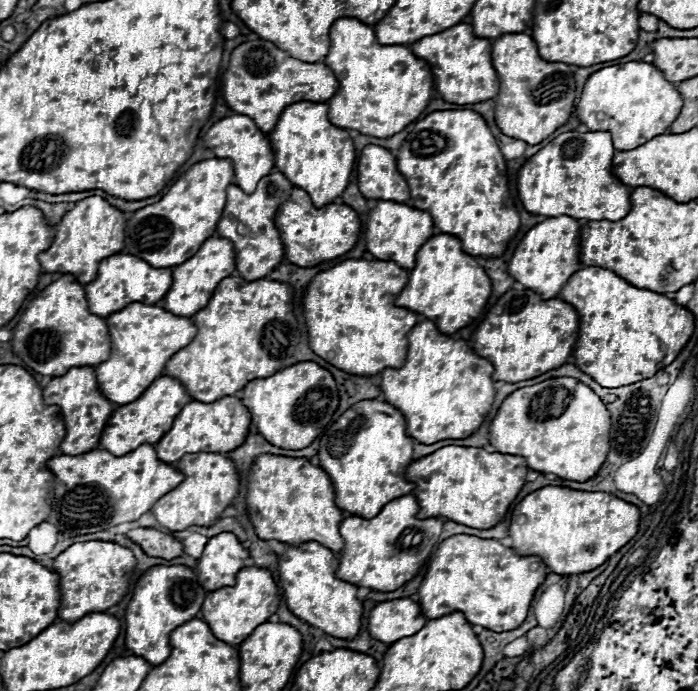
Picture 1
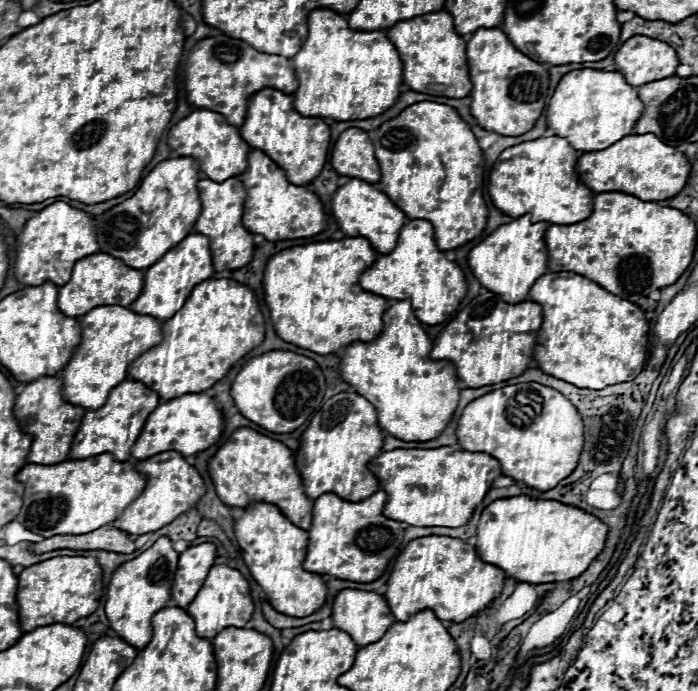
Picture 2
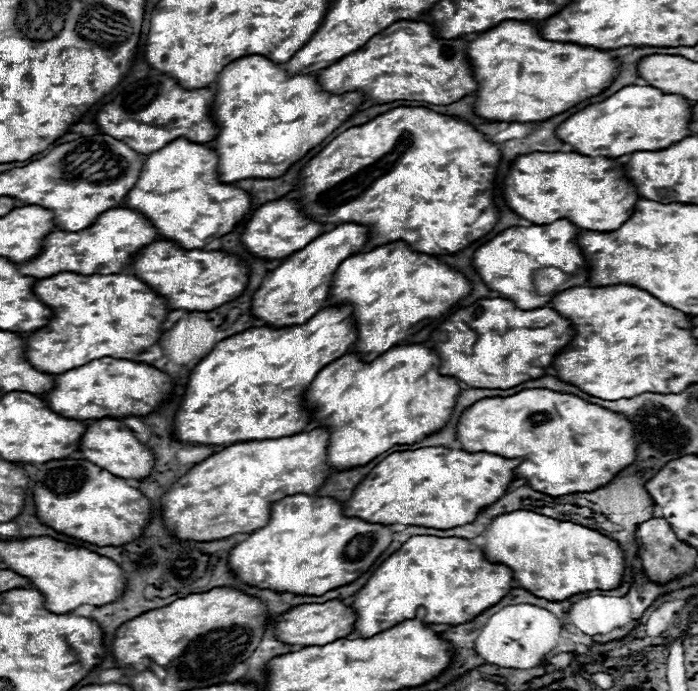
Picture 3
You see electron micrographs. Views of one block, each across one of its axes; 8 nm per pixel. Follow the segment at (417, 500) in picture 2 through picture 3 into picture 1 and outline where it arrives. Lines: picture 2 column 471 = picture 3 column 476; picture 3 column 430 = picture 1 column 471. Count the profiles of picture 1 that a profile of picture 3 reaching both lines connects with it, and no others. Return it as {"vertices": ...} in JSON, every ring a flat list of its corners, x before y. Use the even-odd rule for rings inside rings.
{"vertices":[[446,446,428,456,414,460,404,476,416,488,412,494,416,496,420,510,418,518,442,518,452,520,456,524,464,524,476,530,488,530,496,526,516,494,524,486,524,478,528,474,528,466,524,458,512,454,490,454,484,448,472,446]]}

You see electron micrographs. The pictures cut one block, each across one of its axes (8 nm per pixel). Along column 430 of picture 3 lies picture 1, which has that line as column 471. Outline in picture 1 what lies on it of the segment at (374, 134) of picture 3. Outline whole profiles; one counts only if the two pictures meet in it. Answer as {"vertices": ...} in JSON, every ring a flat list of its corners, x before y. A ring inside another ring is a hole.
{"vertices":[[438,110,430,112,426,118,416,120,408,126,408,136,402,142,396,164,400,174,406,178,410,186,408,206,424,210,432,216,434,226,444,230,444,234,456,234,462,242,462,250,472,256,500,256,508,242,514,238,520,216,514,206,514,200,508,190,506,180,506,160,500,154,500,148,490,134,484,118,472,110]]}

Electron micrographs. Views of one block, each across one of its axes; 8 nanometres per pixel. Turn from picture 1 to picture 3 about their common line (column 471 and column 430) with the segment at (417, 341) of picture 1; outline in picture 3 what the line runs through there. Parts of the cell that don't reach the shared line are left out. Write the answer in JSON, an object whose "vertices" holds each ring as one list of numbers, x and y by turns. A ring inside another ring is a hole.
{"vertices":[[424,344,394,346,372,362,346,352,324,366,310,384,306,400,318,408,310,428,328,426,332,430,328,464,342,470,364,466,396,444,414,444,442,430,462,388,454,376,442,376,438,366,438,354]]}

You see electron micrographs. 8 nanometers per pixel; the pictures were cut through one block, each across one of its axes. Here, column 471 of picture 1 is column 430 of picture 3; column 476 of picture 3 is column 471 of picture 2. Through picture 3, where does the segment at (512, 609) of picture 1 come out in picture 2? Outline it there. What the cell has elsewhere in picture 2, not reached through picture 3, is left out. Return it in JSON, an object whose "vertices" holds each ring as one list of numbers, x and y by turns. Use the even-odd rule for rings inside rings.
{"vertices":[[424,536,410,540,394,560,384,598,398,622,406,622,410,614,420,610,432,610,440,620,462,622,498,598,504,580,506,574,500,568,482,562,476,556,476,548,464,540]]}

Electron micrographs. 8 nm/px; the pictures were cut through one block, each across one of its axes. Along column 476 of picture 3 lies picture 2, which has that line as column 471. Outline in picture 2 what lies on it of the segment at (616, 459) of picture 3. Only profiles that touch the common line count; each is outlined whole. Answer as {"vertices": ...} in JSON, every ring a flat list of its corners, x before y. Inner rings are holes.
{"vertices":[[526,382,526,384,504,386,500,390,494,390,490,394,472,400,458,418,456,436,462,450,492,454,500,462,500,470,504,476,510,476,516,482,524,482,530,488,546,492,552,490,560,480,564,480,576,468,584,444,584,424,572,402,566,400,560,392,548,386,540,386,536,382]]}

